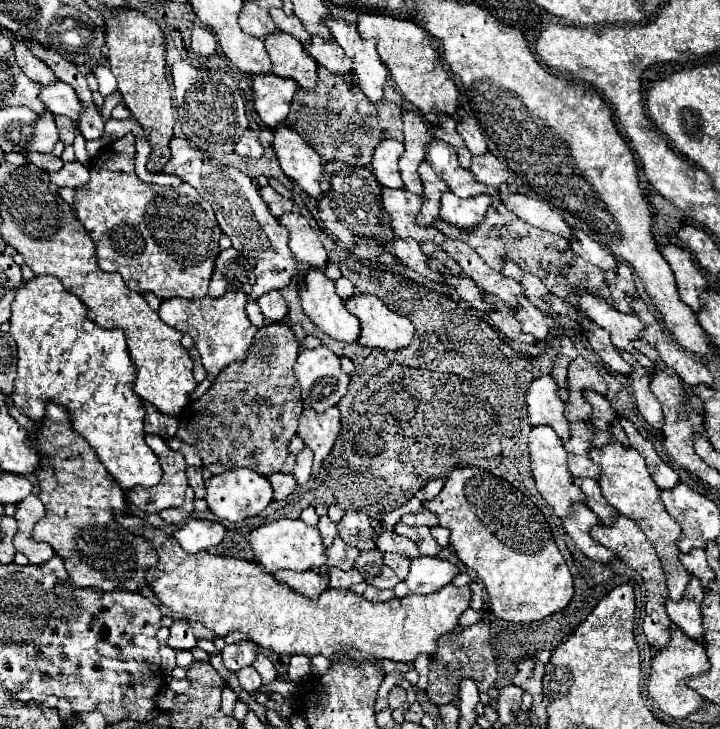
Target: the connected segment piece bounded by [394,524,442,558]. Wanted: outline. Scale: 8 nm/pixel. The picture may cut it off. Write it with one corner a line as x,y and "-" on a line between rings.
398,524
394,530
396,530
398,534
402,534
402,536
406,536
406,538
414,540
416,546
418,546
418,550
420,550
420,554
424,554
424,556
436,556
436,558
440,556
442,546
434,540
434,536
430,534
430,528
426,528
426,526
410,528
410,526

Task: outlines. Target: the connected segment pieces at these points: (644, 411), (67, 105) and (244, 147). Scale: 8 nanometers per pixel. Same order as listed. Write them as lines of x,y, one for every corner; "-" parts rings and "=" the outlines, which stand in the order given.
622,352
622,356
634,366
634,372
632,372
634,384
632,384
632,388
634,388
634,396
636,396
636,404
638,404
640,414
644,416
644,420
650,426
660,430
662,428
662,408
660,408
656,396
650,390
650,374
648,374
648,370
644,370
632,354
=
56,80
54,84
46,84
40,88
40,102
46,106
48,112
52,114
62,114
68,116
70,120
78,120
78,112
80,112
80,102
78,96
74,92
74,88
70,88
70,84
=
246,128
246,130
242,132
242,136
240,136
234,152
242,154
242,156
250,156
250,158
260,158
262,152
264,152
264,148
262,148
262,144
258,142
258,132
252,130
252,128

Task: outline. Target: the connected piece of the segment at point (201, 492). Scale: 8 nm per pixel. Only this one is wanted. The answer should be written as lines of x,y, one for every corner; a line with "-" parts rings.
188,468
188,482
190,482
196,498
204,498
204,496
206,496
204,478
202,478
202,472
200,472
198,468

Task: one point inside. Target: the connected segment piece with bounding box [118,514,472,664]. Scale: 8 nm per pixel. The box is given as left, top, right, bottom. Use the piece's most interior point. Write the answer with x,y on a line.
224,594

